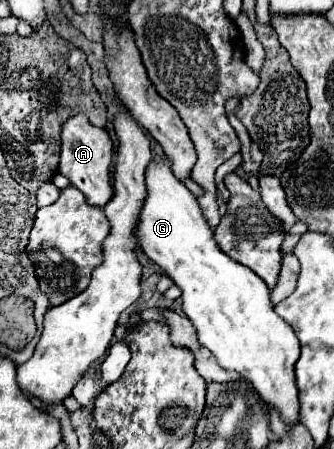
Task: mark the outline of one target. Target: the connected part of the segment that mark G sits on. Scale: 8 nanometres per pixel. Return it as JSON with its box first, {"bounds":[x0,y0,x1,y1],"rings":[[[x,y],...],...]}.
{"bounds":[136,157,300,427],"rings":[[[168,157],[154,159],[146,171],[146,189],[148,197],[144,201],[144,209],[140,213],[140,223],[136,229],[138,243],[142,251],[164,269],[164,273],[180,287],[182,291],[182,311],[196,325],[196,333],[200,343],[212,351],[220,367],[228,371],[240,373],[258,395],[280,413],[286,427],[300,423],[300,403],[296,391],[296,375],[294,365],[300,357],[300,341],[294,335],[292,327],[276,315],[274,305],[270,303],[270,289],[262,283],[262,279],[248,267],[236,263],[226,253],[220,251],[212,237],[212,229],[208,227],[202,211],[198,207],[196,197],[188,193],[188,189],[174,177],[172,165]]]}

